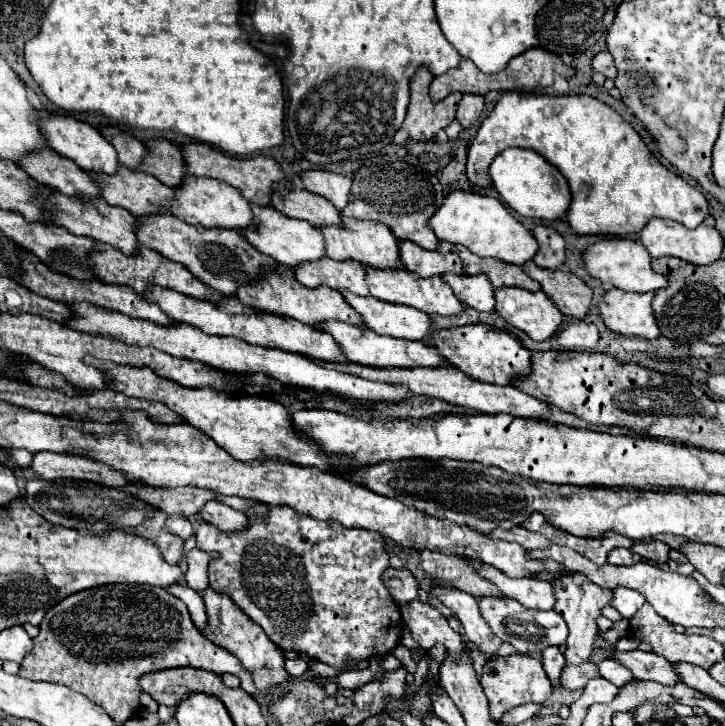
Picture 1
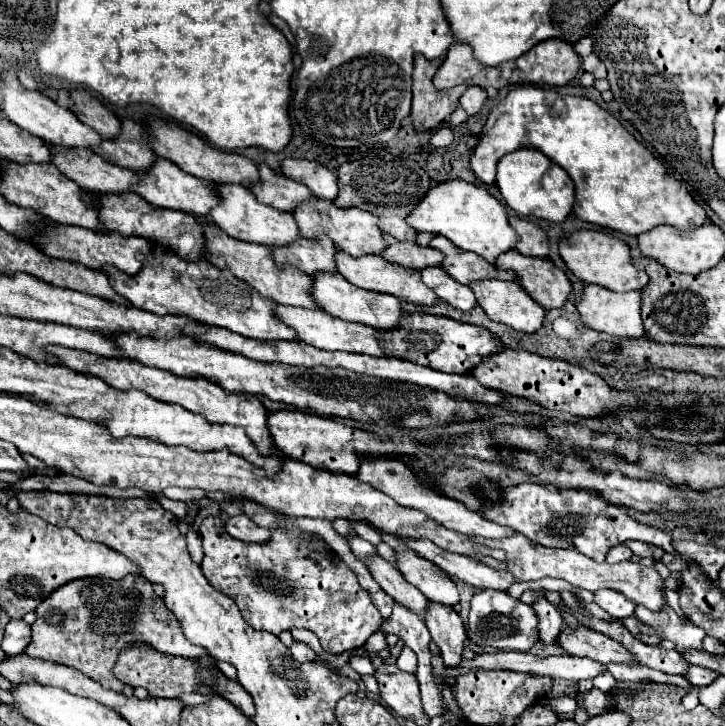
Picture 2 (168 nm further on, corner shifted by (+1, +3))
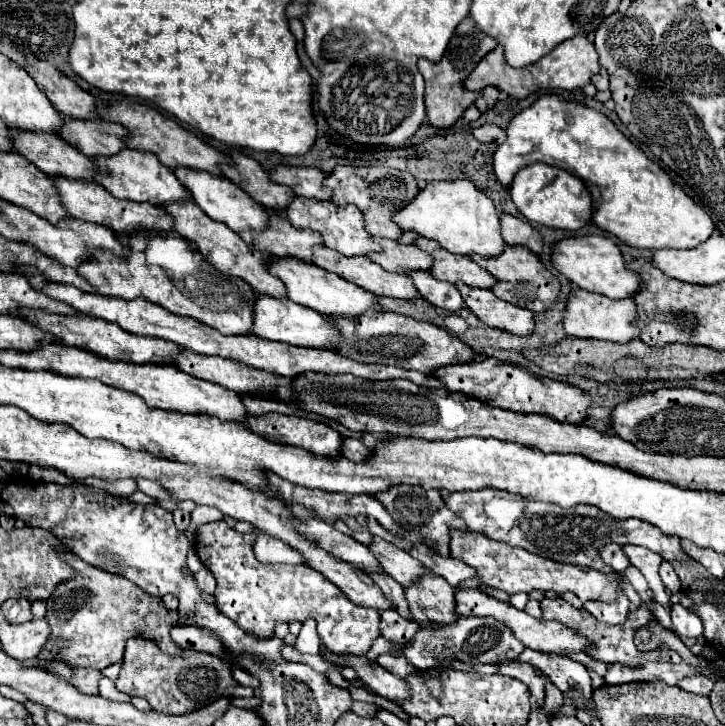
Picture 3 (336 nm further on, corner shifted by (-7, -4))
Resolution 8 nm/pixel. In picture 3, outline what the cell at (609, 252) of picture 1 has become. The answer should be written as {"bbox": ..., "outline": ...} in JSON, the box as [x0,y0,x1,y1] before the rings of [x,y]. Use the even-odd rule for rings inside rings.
{"bbox":[552,235,640,299],"outline":[[[584,235],[584,237],[568,237],[554,243],[552,265],[560,271],[574,287],[586,289],[592,293],[602,293],[610,299],[632,297],[638,291],[640,279],[634,271],[624,265],[620,249],[612,243],[612,239],[602,235]]]}

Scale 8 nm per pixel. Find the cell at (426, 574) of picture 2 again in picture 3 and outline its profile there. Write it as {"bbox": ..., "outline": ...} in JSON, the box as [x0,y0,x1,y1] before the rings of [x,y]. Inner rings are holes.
{"bbox":[370,537,428,587],"outline":[[[372,537],[370,539],[370,551],[378,555],[378,563],[382,563],[382,569],[394,577],[402,587],[408,587],[414,583],[424,571],[428,571],[420,561],[416,561],[412,555],[396,547],[394,543],[384,541],[382,537]]]}

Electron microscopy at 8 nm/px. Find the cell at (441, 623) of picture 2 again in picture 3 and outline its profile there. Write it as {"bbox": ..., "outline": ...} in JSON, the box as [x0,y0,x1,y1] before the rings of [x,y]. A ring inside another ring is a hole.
{"bbox":[404,575,456,623],"outline":[[[422,575],[418,583],[412,583],[404,589],[410,613],[418,623],[452,623],[456,621],[454,613],[454,587],[446,583],[440,575]]]}

